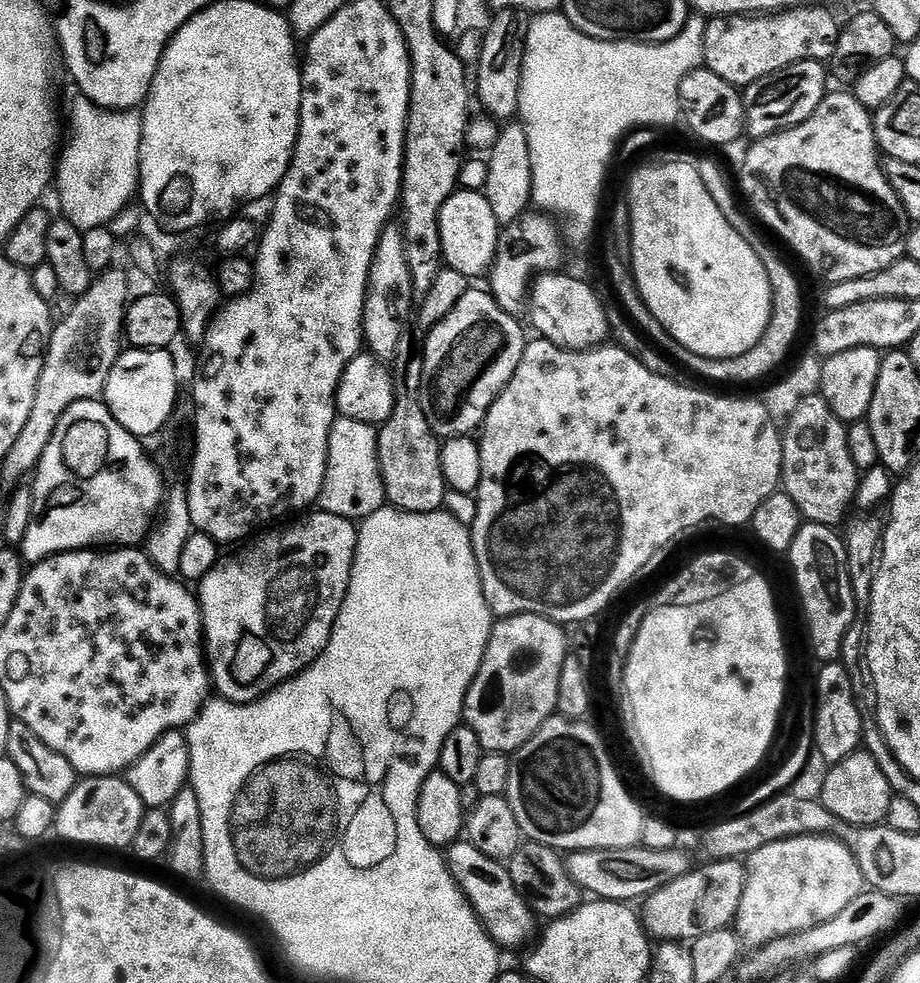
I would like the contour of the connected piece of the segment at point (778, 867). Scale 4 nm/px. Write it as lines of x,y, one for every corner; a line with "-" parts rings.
799,836
798,838
790,838
789,840
770,842
770,846
762,846
762,850
753,852
751,856
747,857
746,886
742,890
742,902
738,902
738,914
734,921
734,931
739,936
741,945
745,949
763,949
775,940
784,939
787,936
796,936
800,932
806,932
814,926
818,926
822,922
834,918
836,914
842,914
842,910
846,910
846,906
850,906
850,902
854,902
854,898
858,898
858,894
865,891
865,888
864,875
858,866
858,862
854,858
854,854
841,840
834,840
831,836

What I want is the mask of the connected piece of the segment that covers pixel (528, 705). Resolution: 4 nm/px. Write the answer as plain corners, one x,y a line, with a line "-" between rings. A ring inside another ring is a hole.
522,614
505,616
493,623
482,666
466,694
462,717
463,723
478,734
480,747
485,753
514,754
553,716
557,711
564,667
570,660
568,652
570,645
565,629
555,620

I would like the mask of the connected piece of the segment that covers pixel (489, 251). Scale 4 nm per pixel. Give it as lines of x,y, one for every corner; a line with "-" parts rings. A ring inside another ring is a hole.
457,190
440,211
440,245
444,251
443,263
458,270
458,274
475,278
489,275
498,260
502,243
502,225
494,214
487,195
480,192

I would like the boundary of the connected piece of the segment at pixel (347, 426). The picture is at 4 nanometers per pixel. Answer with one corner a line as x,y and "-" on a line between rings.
340,416
333,422
328,443
328,469
318,504
323,511
353,522
364,520
385,507
378,432
373,425
351,420
349,416

